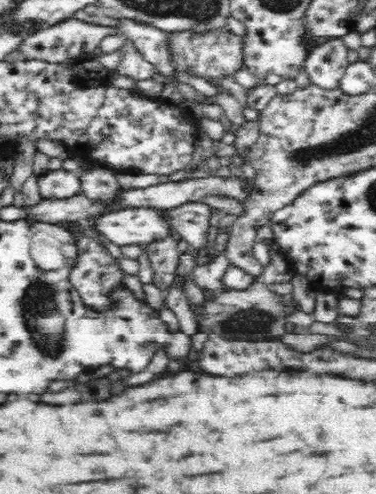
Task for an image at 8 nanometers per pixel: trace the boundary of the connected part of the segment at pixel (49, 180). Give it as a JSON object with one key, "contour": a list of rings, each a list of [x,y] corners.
{"contour":[[[47,170],[43,175],[36,177],[39,198],[53,200],[75,196],[81,191],[78,175],[78,171]]]}

